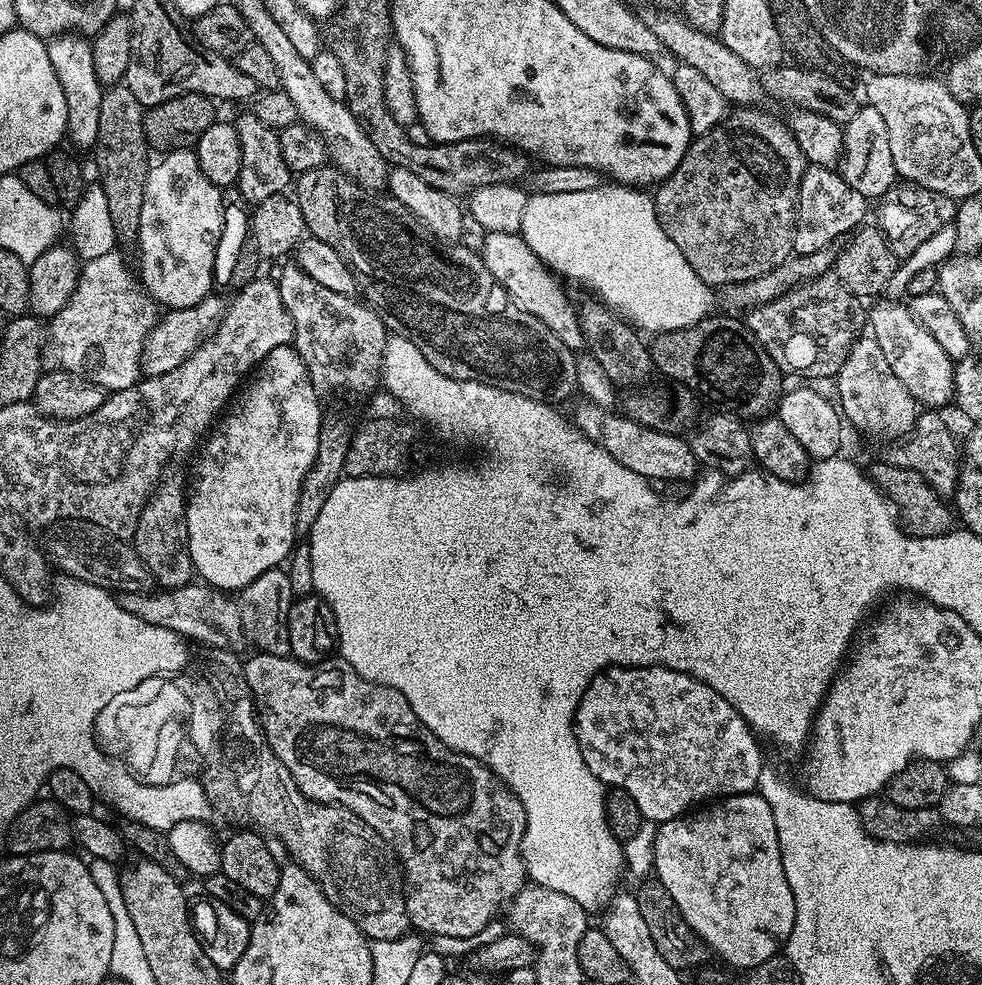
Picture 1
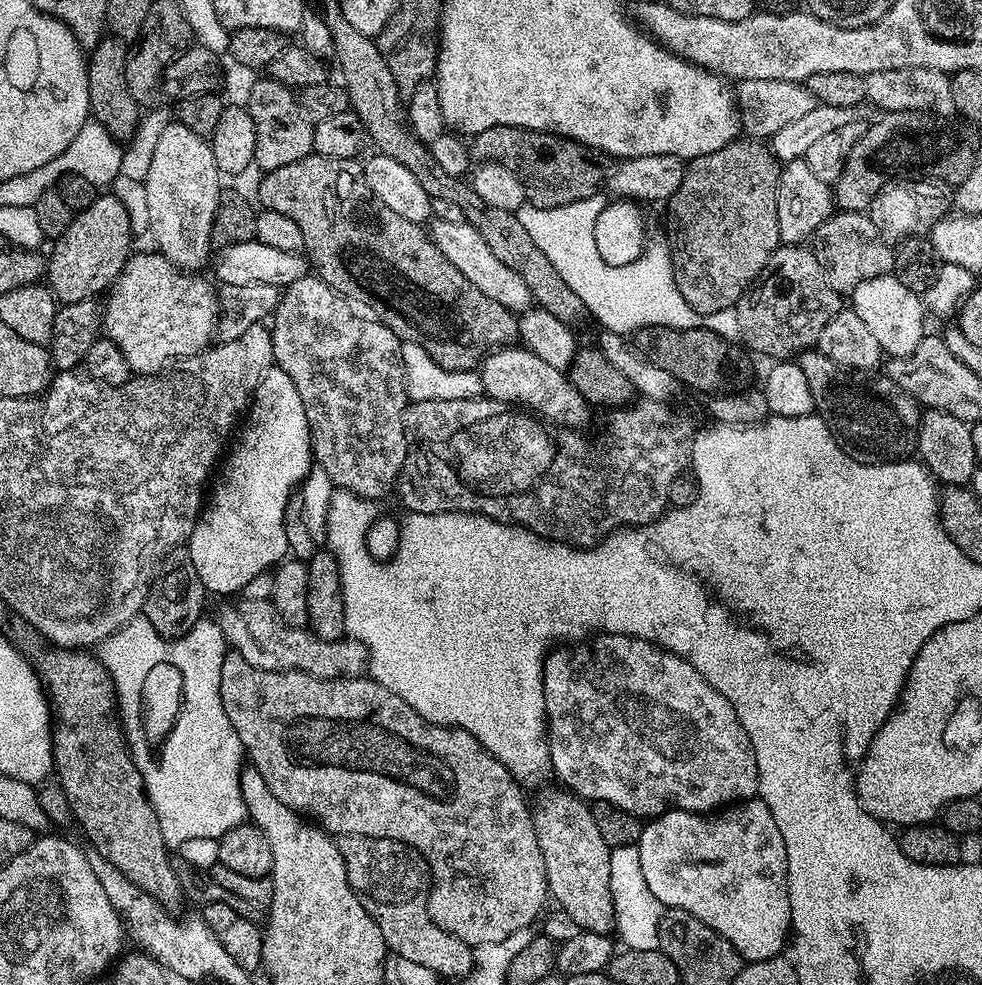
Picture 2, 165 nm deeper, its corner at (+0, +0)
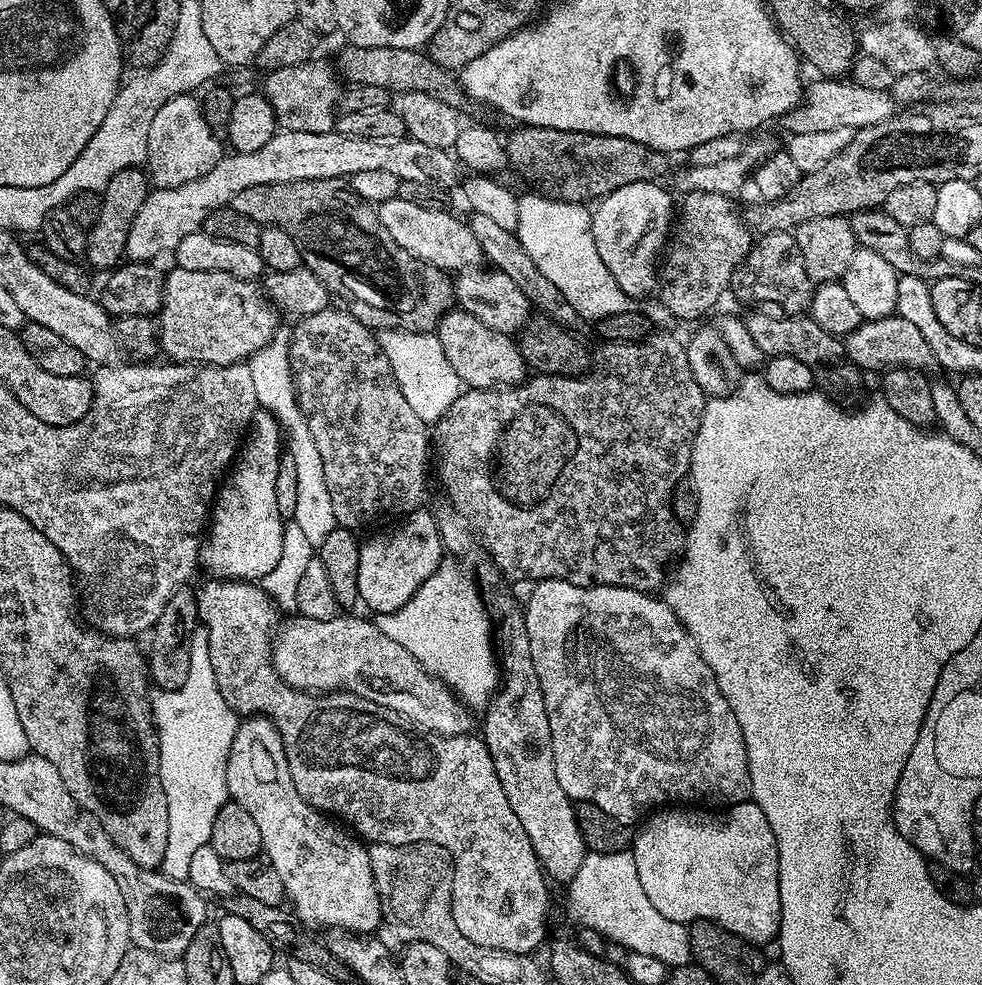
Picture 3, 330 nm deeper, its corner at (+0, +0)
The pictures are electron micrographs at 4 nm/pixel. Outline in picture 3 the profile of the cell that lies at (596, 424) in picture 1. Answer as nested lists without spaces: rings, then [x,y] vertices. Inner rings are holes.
[[[463,310],[447,312],[434,329],[442,350],[454,366],[461,385],[473,388],[499,389],[501,386],[515,386],[524,383],[530,369],[527,360],[522,358],[519,343],[512,336],[498,330],[490,330],[486,322],[478,322],[474,314]]]

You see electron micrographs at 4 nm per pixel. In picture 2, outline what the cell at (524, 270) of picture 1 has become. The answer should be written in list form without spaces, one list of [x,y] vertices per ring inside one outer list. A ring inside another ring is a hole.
[[[433,219],[430,224],[430,235],[438,250],[442,250],[442,254],[446,254],[446,258],[450,258],[450,262],[454,262],[454,266],[458,266],[458,270],[462,270],[462,274],[466,274],[466,278],[470,278],[470,282],[478,286],[482,294],[486,294],[486,298],[494,298],[494,302],[517,314],[523,314],[533,307],[530,286],[526,286],[521,276],[514,274],[510,266],[506,266],[492,253],[490,246],[486,246],[482,234],[478,234],[474,226],[464,222],[442,222]]]

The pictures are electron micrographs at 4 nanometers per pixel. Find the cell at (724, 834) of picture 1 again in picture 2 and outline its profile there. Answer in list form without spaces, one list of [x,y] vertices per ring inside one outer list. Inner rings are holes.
[[[759,798],[741,800],[723,810],[713,811],[711,814],[673,810],[663,812],[660,816],[653,816],[640,829],[638,847],[642,858],[642,874],[646,877],[646,886],[650,886],[650,894],[654,894],[654,898],[658,898],[658,902],[663,904],[665,909],[681,908],[690,914],[694,914],[694,918],[698,918],[706,926],[710,926],[710,930],[717,932],[721,940],[730,942],[730,946],[734,946],[734,950],[738,950],[738,954],[744,957],[745,961],[774,958],[785,951],[792,931],[790,898],[788,897],[788,883],[786,882],[786,874],[788,873],[786,846],[782,834],[778,831],[777,824],[774,822],[774,814],[770,814],[768,807]]]

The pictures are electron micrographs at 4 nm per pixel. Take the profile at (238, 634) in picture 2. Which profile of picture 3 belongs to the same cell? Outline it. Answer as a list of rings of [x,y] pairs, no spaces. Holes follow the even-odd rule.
[[[299,614],[288,618],[284,629],[282,624],[272,641],[272,665],[277,674],[291,688],[302,692],[353,692],[370,702],[378,702],[378,706],[386,706],[386,710],[394,710],[425,732],[463,736],[473,731],[473,713],[447,684],[431,676],[406,646],[384,633],[379,623],[371,624],[352,615],[356,614],[338,614],[329,620]]]

